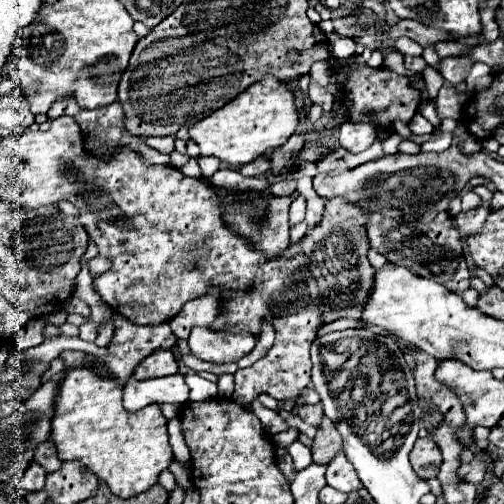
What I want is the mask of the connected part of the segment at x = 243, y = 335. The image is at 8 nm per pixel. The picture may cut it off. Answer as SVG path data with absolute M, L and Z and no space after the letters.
M192 327L188 345L190 351L202 361L228 363L238 361L240 357L244 357L254 349L254 335L246 331L230 333L230 331L214 331L210 327Z

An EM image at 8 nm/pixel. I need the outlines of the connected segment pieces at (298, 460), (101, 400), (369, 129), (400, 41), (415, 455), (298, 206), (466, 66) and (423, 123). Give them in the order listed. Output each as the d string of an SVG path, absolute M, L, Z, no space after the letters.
M296 439L290 447L288 447L288 453L294 461L294 467L296 471L302 471L304 467L308 467L312 463L312 453L310 453L310 447L306 447L300 439Z
M64 351L60 357L64 361L64 377L58 383L50 431L50 439L58 449L58 457L62 461L80 459L82 465L98 479L106 481L110 491L118 497L132 497L150 489L158 481L158 473L168 469L168 463L174 459L166 433L168 421L162 415L160 405L148 405L138 413L130 413L122 407L122 383L106 371L100 371L94 365L96 357L90 357L82 351Z
M342 123L338 141L352 153L364 151L376 141L376 127L366 123Z
M398 37L394 47L402 53L402 55L422 55L422 47L418 43L414 43L412 39L408 37Z
M424 437L414 443L410 461L412 461L412 467L420 479L432 479L438 473L442 455L440 455L440 449L436 447L436 443L430 437Z
M298 195L290 205L290 227L296 223L302 223L304 215L306 215L306 199L302 195Z
M458 55L458 57L446 57L440 61L440 73L446 81L450 83L460 83L466 81L474 61L468 55Z
M417 112L409 123L409 128L415 135L424 135L424 133L432 133L434 127Z

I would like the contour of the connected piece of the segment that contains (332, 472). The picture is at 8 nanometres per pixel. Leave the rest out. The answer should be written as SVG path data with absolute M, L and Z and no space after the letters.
M336 453L334 459L326 467L326 481L330 487L350 493L360 487L360 479L352 467L352 463L344 457L344 453Z

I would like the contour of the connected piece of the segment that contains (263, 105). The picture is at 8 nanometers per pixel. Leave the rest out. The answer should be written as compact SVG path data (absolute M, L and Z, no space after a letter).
M264 77L206 119L194 123L188 133L190 139L198 143L200 155L218 157L224 163L240 167L254 161L268 149L284 145L288 137L296 131L296 125L298 113L290 87L280 83L276 77Z

